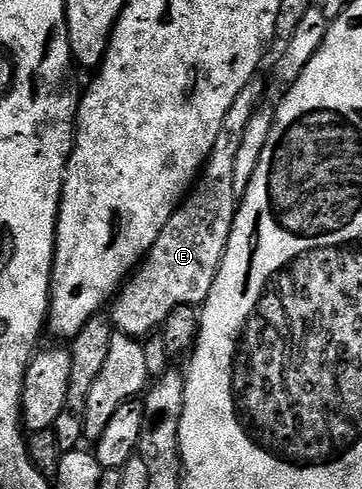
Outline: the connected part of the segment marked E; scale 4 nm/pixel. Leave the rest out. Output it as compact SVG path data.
M259 77L250 79L245 85L245 89L241 89L241 93L237 93L237 101L233 101L233 109L229 109L229 113L225 113L225 122L221 125L221 133L217 133L217 141L213 144L207 163L194 184L193 190L179 204L173 217L169 217L165 229L161 229L161 233L154 245L151 246L151 251L147 254L146 259L139 264L134 274L128 278L116 294L113 306L109 311L109 318L118 334L129 335L140 341L146 340L164 326L166 319L175 309L182 306L198 308L209 297L209 293L213 289L213 281L217 281L221 261L227 252L229 233L233 233L235 215L239 212L240 196L236 195L233 189L233 172L237 161L237 149L241 146L241 137L245 137L245 129L248 128L249 121L264 102L261 80L262 78Z

